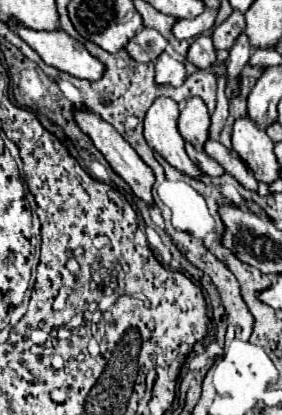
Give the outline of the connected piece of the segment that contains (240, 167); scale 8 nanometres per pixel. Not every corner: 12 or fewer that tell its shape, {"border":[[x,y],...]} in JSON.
{"border":[[216,140],[204,152],[232,174],[246,190],[258,190],[250,168],[234,150]]}

